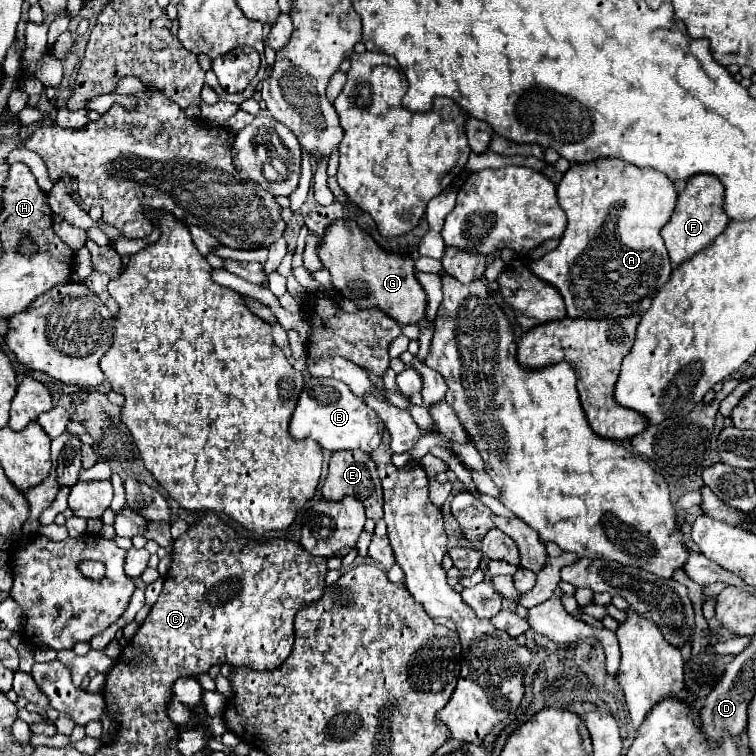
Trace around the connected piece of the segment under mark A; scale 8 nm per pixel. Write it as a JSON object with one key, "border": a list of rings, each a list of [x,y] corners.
{"border":[[[601,158],[591,164],[573,164],[557,188],[559,204],[567,214],[567,230],[559,246],[547,252],[541,260],[529,260],[529,270],[557,288],[567,306],[569,318],[629,318],[643,314],[659,288],[663,288],[673,272],[667,248],[661,238],[661,228],[669,222],[675,202],[677,186],[665,174],[655,170],[641,170],[613,158]]]}

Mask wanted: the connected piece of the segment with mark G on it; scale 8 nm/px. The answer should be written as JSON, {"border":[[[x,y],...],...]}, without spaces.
{"border":[[[353,218],[333,220],[319,244],[319,260],[331,274],[331,284],[357,308],[379,308],[395,322],[417,324],[425,316],[427,298],[415,278],[415,266],[409,256],[385,252],[363,232]]]}

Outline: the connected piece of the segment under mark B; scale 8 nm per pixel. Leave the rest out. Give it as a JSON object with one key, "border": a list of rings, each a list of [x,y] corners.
{"border":[[[305,376],[305,386],[299,394],[297,406],[289,420],[289,436],[293,440],[311,438],[329,452],[339,450],[373,452],[381,444],[383,428],[385,426],[381,424],[381,418],[371,408],[365,408],[363,400],[355,396],[347,384],[335,378],[313,378],[313,376]]]}

